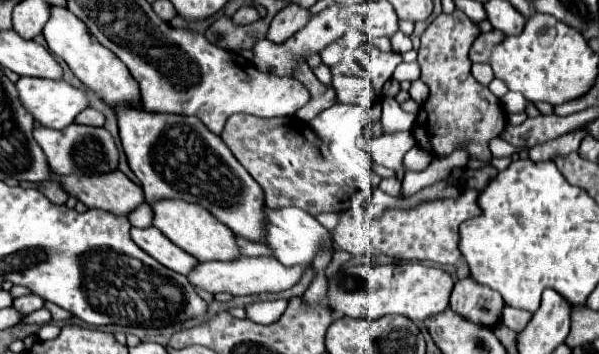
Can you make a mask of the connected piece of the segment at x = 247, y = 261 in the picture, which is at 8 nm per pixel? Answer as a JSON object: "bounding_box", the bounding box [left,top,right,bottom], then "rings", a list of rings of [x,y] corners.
{"bounding_box":[187,256,305,296],"rings":[[[259,256],[259,258],[239,258],[235,262],[197,262],[197,266],[187,274],[189,282],[195,288],[207,290],[211,294],[217,292],[229,292],[233,296],[243,296],[243,294],[259,294],[259,292],[281,292],[291,288],[303,274],[305,268],[293,266],[287,268],[279,264],[275,258]]]}

